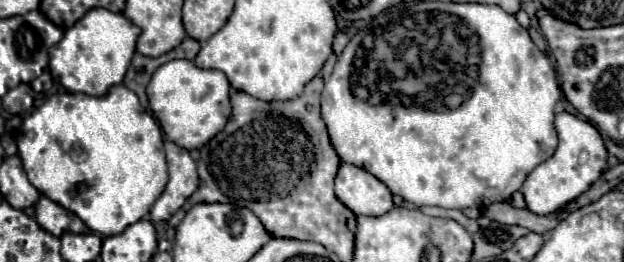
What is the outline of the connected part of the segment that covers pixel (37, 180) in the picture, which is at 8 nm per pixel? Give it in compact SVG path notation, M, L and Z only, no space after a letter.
M124 85L112 87L104 97L84 93L52 95L42 107L23 118L17 135L18 155L32 185L64 209L76 213L92 231L118 235L128 225L146 219L168 183L162 131L154 117L142 109L136 93Z

